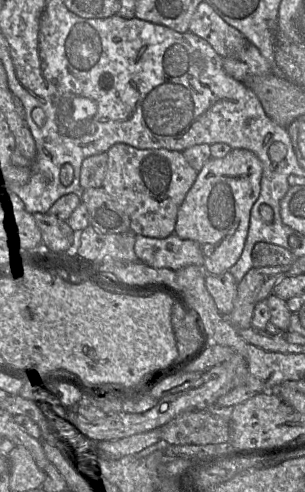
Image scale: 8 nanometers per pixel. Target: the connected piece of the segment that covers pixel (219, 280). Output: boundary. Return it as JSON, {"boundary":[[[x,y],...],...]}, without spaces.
{"boundary":[[[230,271],[219,275],[205,273],[205,286],[213,298],[219,313],[229,316],[234,308],[234,300],[237,295],[238,282]]]}

